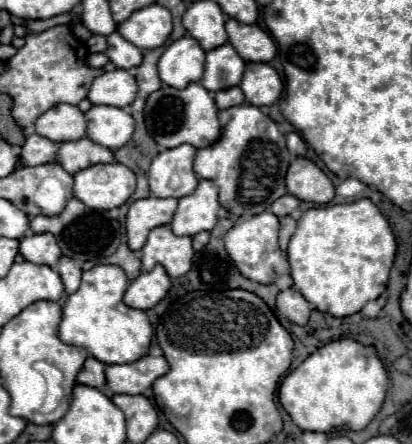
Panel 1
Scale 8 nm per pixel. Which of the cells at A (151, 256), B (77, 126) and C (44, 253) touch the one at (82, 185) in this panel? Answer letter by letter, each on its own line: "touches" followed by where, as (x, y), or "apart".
A: apart
B: apart
C: apart

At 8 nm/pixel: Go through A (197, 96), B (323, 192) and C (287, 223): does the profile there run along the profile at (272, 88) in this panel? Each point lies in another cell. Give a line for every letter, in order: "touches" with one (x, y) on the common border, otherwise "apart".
A: apart
B: apart
C: apart

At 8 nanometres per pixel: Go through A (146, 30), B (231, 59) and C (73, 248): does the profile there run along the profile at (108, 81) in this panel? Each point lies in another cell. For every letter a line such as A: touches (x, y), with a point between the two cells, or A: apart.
A: apart
B: apart
C: apart

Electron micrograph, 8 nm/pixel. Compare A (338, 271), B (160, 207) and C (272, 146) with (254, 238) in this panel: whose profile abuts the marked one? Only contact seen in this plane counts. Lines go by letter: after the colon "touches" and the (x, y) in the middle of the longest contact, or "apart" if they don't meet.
A: touches (289, 262)
B: apart
C: touches (254, 214)

